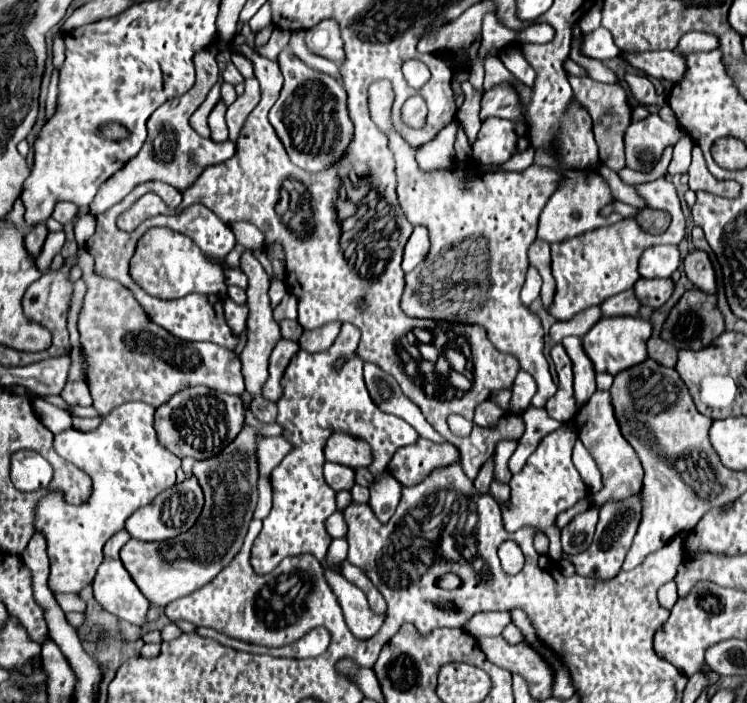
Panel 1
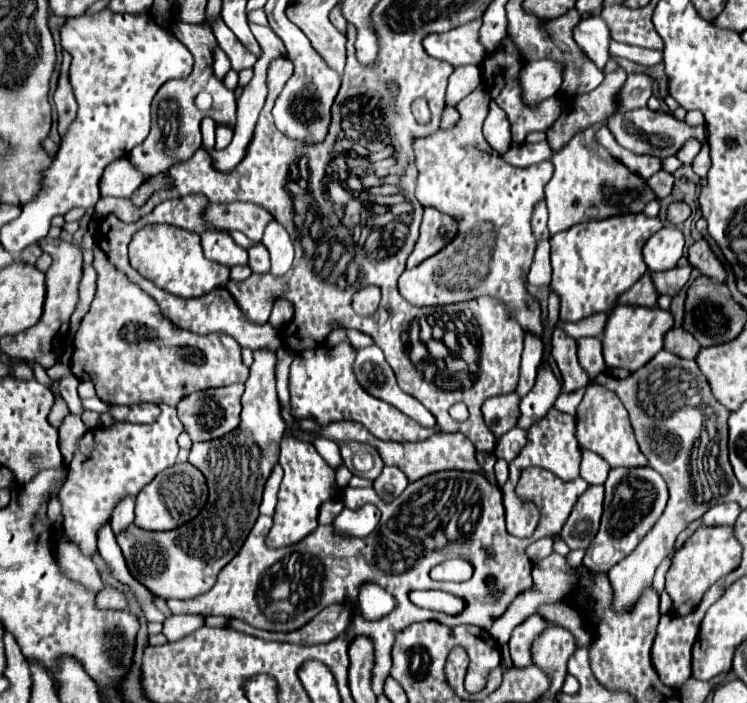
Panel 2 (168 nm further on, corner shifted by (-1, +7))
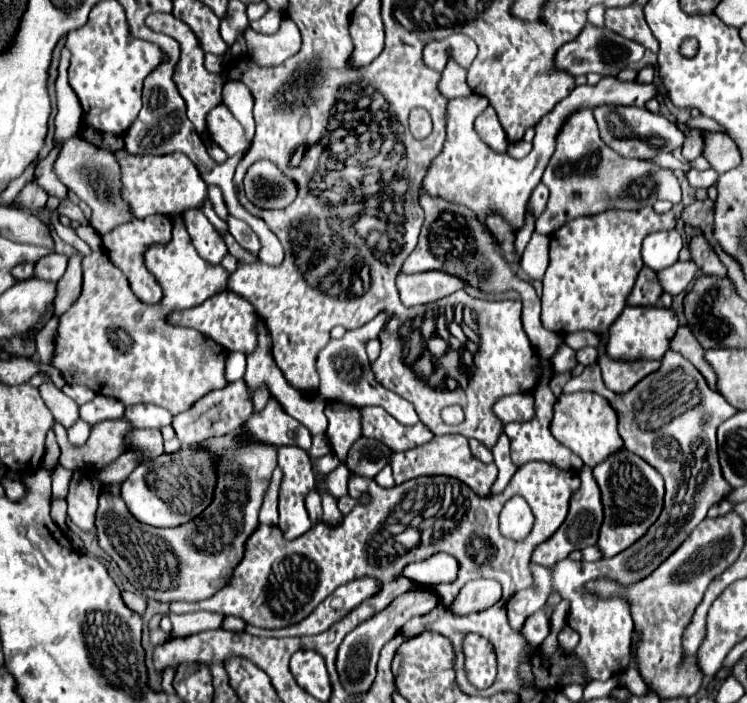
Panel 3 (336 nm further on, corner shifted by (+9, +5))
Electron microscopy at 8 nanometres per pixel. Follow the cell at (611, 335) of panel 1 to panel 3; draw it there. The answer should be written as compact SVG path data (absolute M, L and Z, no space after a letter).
M626 306L616 322L610 326L608 340L606 340L606 356L612 360L660 360L668 350L668 342L678 330L678 318L674 310L660 308L660 306L646 306L646 308L632 308Z

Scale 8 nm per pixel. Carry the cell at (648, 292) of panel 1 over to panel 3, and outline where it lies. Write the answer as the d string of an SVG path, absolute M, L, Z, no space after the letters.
M692 260L676 262L676 264L656 272L662 290L672 294L672 296L676 296L682 290L686 290L686 286L696 278L696 274L698 274L698 268L696 268L696 264Z

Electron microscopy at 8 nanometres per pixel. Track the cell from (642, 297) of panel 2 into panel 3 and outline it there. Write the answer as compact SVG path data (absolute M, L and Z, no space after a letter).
M644 266L636 278L636 284L634 284L626 304L628 306L656 306L660 294L662 294L662 288L656 280L656 272Z

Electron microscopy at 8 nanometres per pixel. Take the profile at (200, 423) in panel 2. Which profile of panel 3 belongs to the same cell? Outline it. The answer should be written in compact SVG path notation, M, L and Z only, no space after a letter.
M236 380L236 382L228 384L222 390L208 392L198 402L194 402L188 410L176 414L174 422L172 422L172 428L176 430L176 438L182 442L182 446L190 446L190 444L196 444L196 442L204 440L204 438L224 436L224 434L236 430L236 426L244 424L250 418L252 410L254 410L252 400L248 396L244 380Z

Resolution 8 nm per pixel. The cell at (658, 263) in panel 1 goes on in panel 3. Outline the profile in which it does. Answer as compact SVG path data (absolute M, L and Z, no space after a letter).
M662 230L648 234L642 242L642 260L644 266L656 270L668 268L678 260L682 248L682 236L678 230Z

